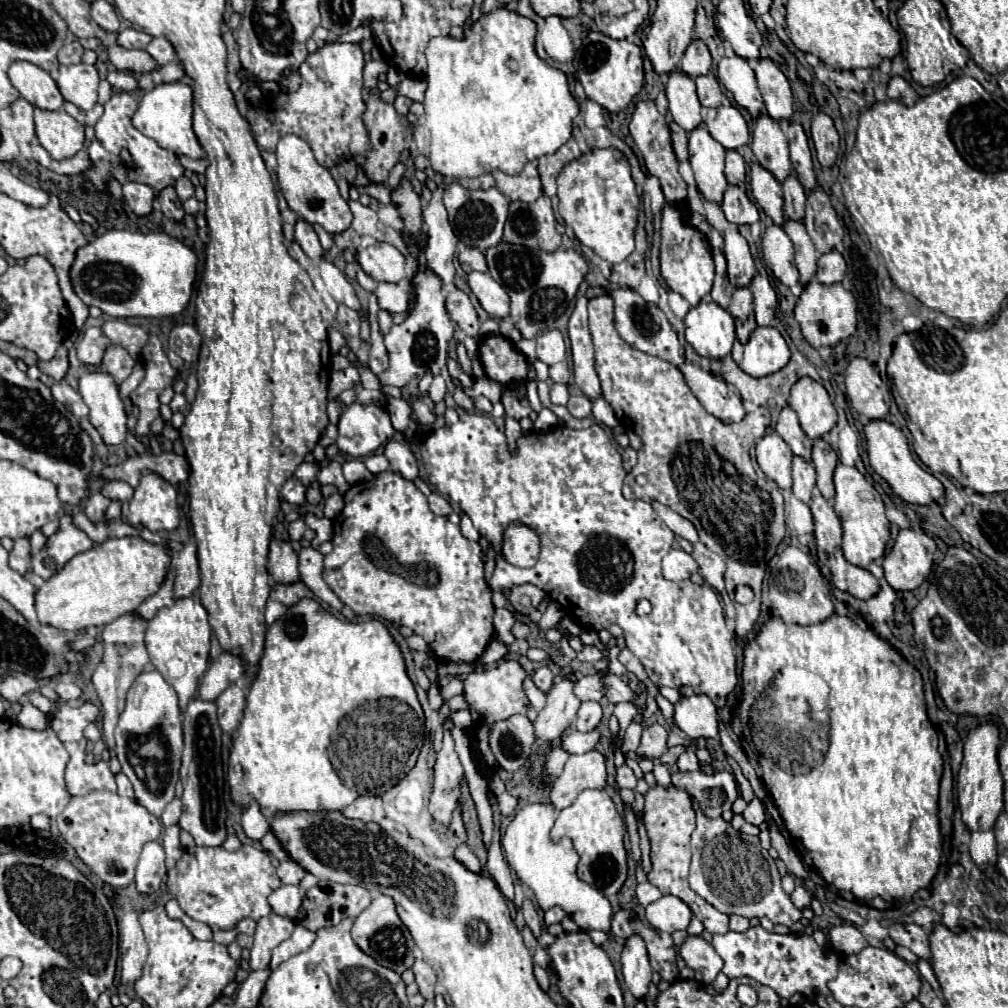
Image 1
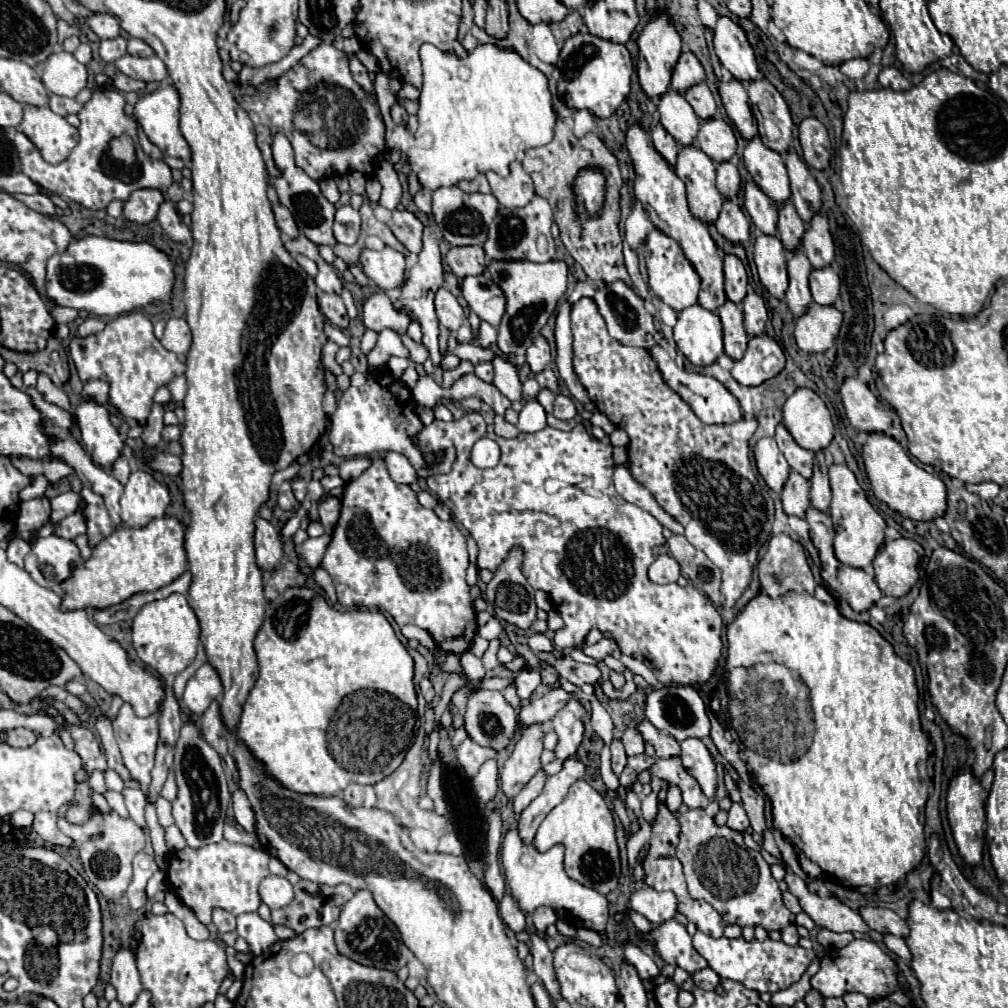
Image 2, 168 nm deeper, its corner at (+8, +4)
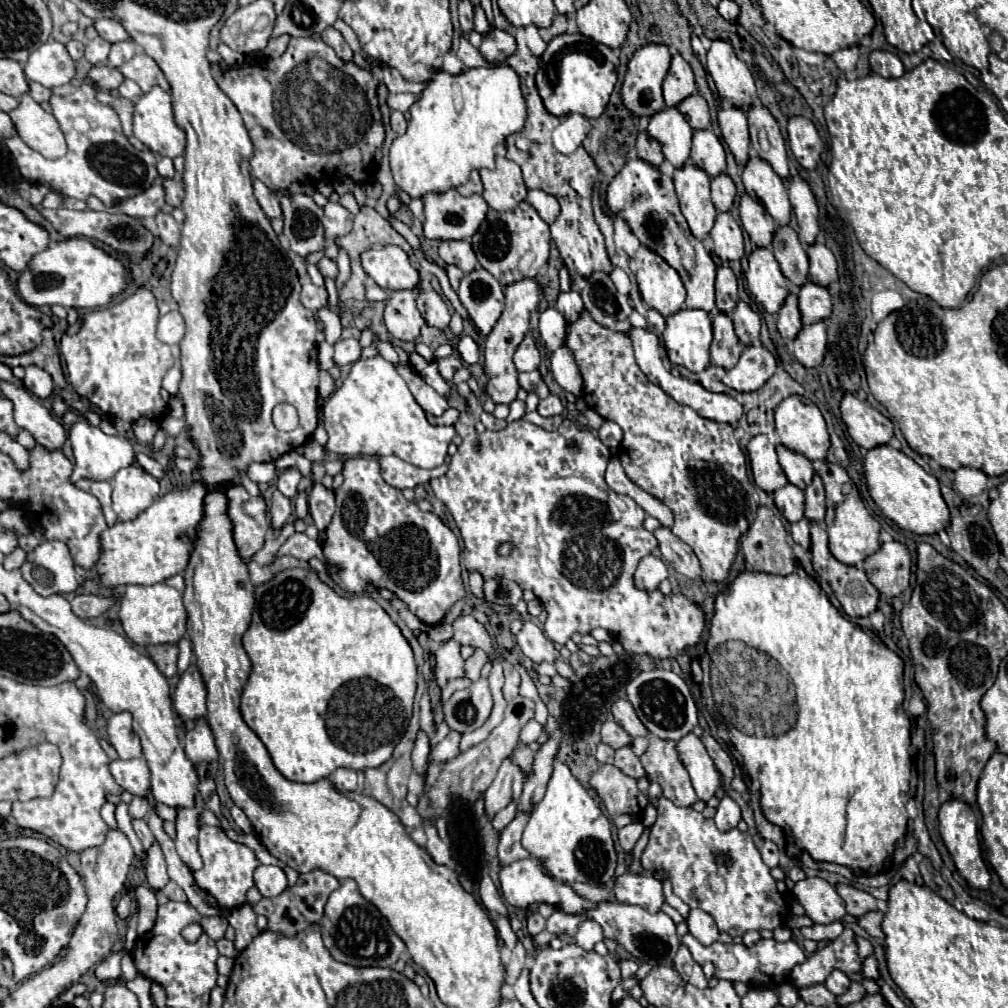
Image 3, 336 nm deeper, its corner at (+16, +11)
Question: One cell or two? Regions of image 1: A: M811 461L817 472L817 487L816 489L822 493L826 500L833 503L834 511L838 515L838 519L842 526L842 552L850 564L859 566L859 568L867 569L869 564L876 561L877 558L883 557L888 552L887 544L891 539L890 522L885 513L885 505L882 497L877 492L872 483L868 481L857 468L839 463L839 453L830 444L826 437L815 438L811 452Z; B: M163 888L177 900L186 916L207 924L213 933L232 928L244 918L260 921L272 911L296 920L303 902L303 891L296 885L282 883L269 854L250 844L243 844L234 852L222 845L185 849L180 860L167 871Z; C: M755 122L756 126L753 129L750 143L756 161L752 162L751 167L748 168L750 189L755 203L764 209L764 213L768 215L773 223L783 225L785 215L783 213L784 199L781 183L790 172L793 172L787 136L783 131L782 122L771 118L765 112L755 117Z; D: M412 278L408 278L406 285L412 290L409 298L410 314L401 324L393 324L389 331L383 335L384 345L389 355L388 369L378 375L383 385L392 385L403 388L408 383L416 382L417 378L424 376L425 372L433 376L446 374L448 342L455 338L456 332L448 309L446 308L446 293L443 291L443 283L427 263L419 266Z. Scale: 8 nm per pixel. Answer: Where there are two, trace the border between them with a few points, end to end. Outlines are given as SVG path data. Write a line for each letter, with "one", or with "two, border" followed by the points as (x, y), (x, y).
A: two, border (838, 462), (832, 475), (834, 487), (832, 501)
B: two, border (282, 883), (267, 898), (267, 902), (273, 910)
C: two, border (756, 161), (769, 171), (781, 182)
D: one

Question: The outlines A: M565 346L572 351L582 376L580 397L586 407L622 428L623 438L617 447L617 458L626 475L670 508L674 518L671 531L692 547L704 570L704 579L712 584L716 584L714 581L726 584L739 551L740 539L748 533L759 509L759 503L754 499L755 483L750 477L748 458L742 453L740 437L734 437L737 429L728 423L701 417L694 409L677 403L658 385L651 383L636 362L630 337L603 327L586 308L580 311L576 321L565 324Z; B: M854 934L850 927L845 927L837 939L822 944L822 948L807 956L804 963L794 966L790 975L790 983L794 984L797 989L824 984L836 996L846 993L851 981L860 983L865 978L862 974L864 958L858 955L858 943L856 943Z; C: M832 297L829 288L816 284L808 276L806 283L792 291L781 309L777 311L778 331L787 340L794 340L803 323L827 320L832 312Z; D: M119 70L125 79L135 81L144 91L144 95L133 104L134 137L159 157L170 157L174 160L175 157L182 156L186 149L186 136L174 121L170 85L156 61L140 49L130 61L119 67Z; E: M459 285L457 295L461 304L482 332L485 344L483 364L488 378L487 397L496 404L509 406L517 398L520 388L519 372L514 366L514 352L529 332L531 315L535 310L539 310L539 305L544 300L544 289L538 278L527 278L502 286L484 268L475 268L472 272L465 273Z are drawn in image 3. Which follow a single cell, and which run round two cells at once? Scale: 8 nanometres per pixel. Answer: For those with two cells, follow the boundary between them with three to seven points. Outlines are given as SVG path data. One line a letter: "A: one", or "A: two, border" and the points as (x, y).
A: one
B: two, border (850, 981), (841, 970), (834, 969), (825, 978), (824, 983)
C: two, border (797, 293), (797, 307), (803, 322)
D: two, border (168, 92), (159, 85), (154, 85), (144, 93)
E: two, border (503, 286), (503, 309), (490, 332), (483, 338)

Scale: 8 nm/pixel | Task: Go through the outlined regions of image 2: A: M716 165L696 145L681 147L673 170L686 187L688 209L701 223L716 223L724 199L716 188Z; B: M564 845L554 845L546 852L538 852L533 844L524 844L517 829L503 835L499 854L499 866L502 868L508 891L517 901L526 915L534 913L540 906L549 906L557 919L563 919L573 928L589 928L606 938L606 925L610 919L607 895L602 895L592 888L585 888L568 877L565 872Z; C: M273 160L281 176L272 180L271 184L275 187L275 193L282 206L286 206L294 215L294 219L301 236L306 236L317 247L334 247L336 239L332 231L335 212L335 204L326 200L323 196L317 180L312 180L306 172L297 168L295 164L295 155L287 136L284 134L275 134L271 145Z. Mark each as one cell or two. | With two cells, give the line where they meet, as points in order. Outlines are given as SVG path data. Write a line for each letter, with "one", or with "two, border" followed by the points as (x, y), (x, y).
A: one
B: one
C: one

